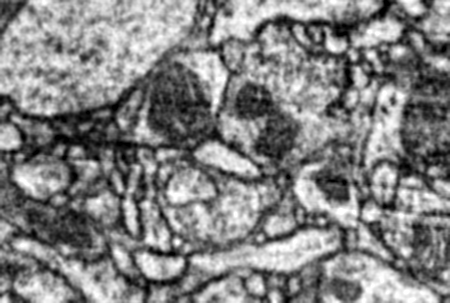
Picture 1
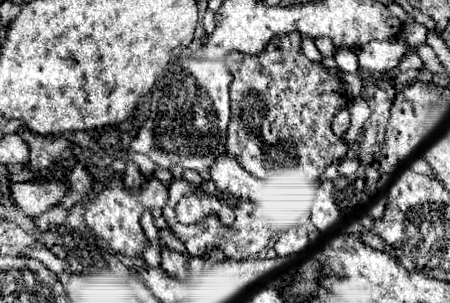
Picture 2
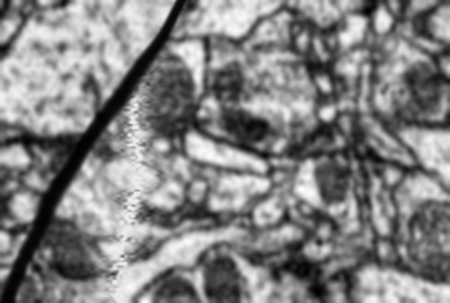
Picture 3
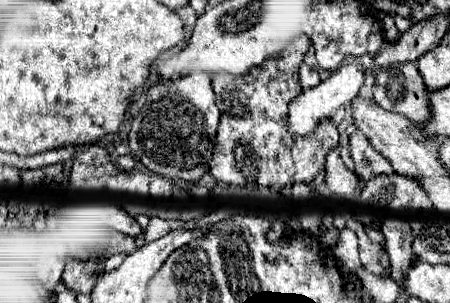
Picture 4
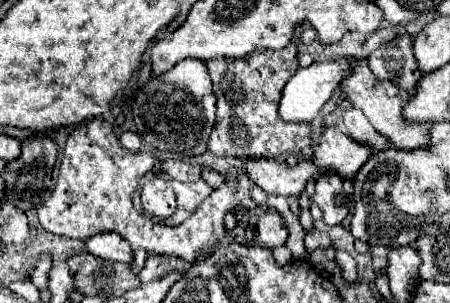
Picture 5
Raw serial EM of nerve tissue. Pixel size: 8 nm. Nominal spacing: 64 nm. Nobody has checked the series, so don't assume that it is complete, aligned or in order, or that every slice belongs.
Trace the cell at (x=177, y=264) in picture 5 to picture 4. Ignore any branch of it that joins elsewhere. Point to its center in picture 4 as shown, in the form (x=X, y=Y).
(x=159, y=228)

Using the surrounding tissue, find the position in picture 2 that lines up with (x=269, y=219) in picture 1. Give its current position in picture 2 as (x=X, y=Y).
(x=283, y=238)

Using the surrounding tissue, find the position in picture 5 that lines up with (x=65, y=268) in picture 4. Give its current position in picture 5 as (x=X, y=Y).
(x=65, y=292)

